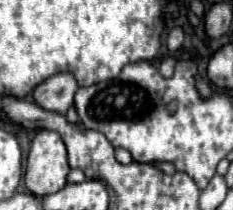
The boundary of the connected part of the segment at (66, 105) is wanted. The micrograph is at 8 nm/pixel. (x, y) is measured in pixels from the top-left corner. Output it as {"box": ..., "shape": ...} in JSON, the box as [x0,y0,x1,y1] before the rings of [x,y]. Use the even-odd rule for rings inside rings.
{"box":[33,74,79,114],"shape":[[[55,74],[35,86],[33,98],[43,110],[65,114],[73,106],[73,96],[77,88],[79,86],[71,74]]]}

